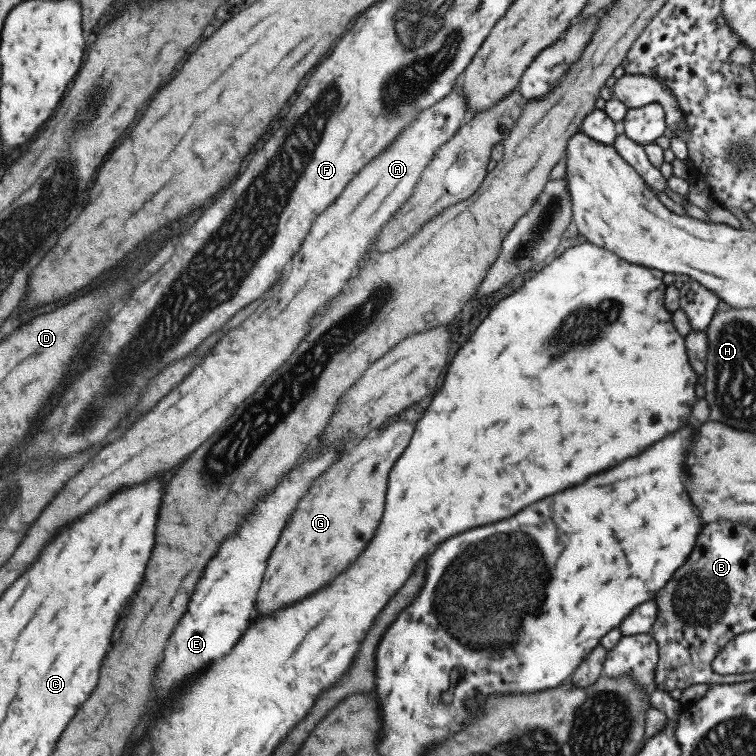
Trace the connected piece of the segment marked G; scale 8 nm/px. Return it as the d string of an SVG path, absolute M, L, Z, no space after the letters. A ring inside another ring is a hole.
M401 419L383 431L371 432L345 447L333 465L310 484L308 493L300 498L277 546L267 558L263 582L255 596L259 616L313 594L363 552L381 520L387 472L405 450L413 428L414 421Z

